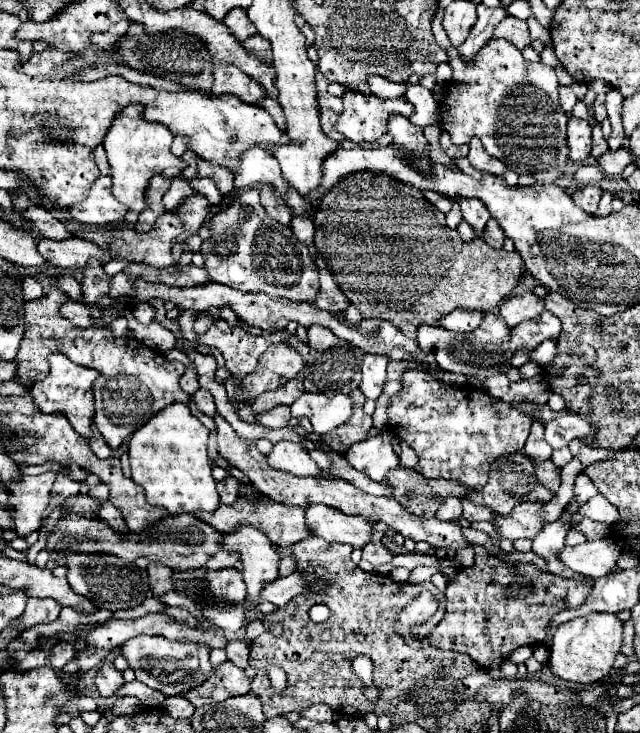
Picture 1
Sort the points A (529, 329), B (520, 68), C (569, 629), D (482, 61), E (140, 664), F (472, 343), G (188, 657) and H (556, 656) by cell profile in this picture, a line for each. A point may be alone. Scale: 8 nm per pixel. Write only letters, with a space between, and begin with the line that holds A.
A
B D
C H
E G
F

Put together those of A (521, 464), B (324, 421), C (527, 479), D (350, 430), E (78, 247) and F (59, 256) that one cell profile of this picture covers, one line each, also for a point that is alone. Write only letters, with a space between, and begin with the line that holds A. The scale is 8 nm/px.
A C
B
D
E F

